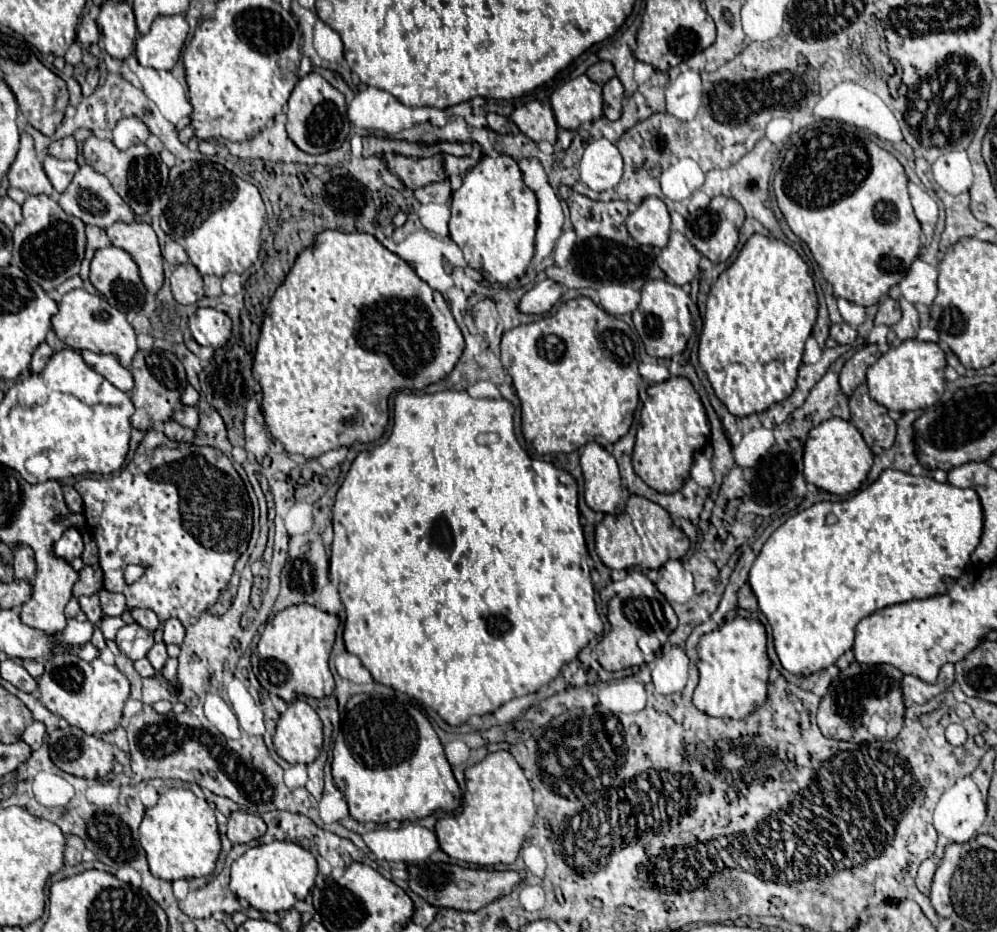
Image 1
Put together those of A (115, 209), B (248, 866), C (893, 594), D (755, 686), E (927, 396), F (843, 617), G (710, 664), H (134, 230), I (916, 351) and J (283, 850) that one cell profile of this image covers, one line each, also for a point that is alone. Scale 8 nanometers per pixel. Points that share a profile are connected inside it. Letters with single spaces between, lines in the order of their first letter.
A
B J
C F
D G
E I
H

